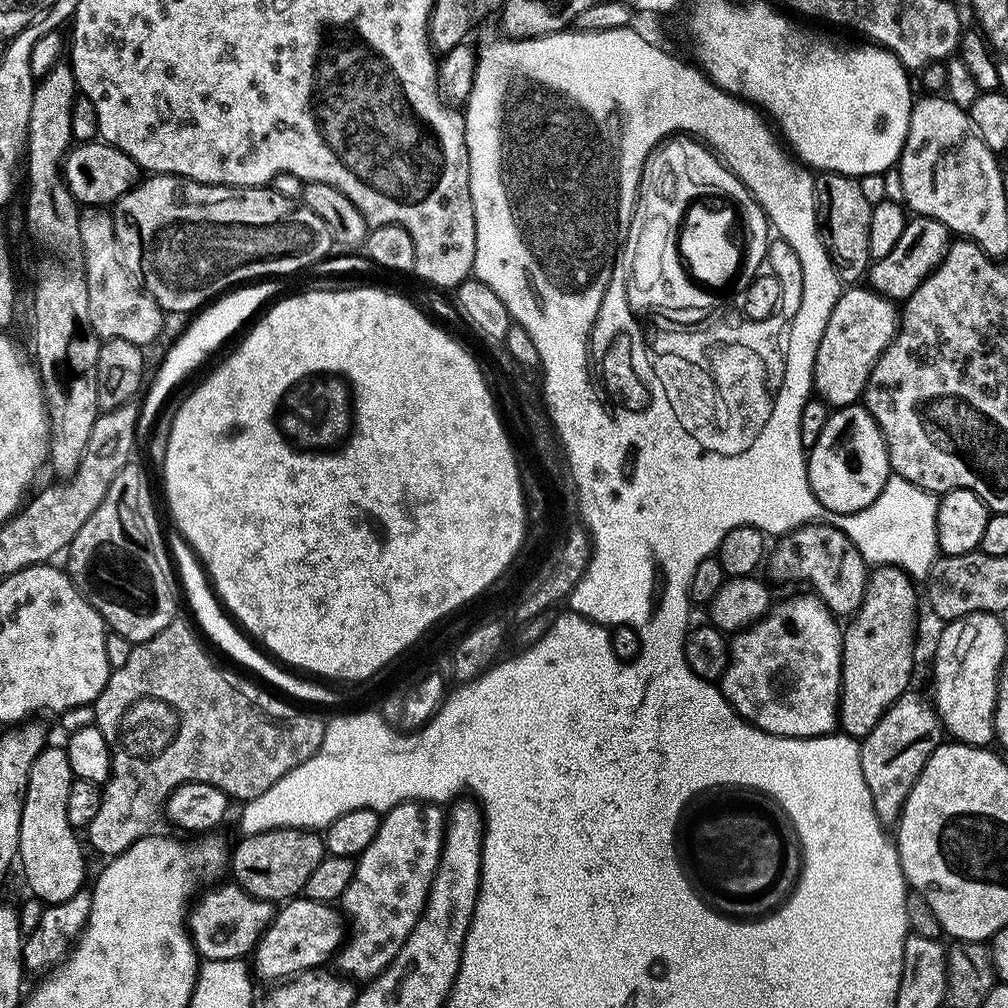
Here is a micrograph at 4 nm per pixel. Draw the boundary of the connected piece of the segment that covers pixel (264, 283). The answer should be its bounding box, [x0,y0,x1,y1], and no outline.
[136,278,286,438]

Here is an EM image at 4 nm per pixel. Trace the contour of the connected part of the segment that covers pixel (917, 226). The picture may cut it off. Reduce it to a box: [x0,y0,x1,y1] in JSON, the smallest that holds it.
[866,215,950,302]

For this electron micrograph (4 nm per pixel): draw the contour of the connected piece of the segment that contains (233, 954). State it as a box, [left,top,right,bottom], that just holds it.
[188,882,276,961]

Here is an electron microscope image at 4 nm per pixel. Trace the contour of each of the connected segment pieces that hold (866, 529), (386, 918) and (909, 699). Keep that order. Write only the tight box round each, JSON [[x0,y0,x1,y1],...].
[[835,475,938,582],[334,800,445,982],[859,690,944,825]]

